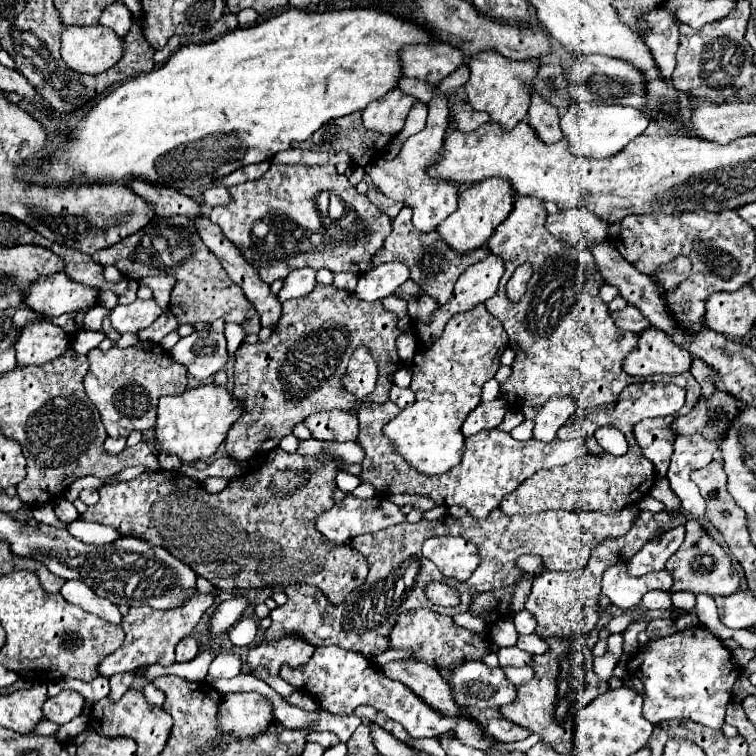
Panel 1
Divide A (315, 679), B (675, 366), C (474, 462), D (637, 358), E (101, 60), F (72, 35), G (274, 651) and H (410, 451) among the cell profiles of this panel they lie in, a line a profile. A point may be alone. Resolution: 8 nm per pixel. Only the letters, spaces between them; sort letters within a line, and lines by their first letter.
A
B D
C
E F
G
H

